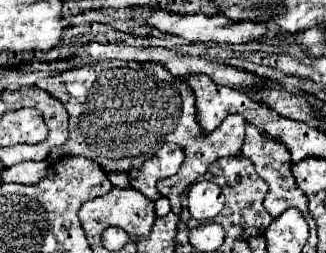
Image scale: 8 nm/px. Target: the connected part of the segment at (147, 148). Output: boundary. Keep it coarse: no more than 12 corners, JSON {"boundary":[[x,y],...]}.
{"boundary":[[96,62],[40,80],[70,114],[52,158],[140,170],[180,144],[182,192],[238,156],[246,120],[204,134],[192,88],[160,64]]}

